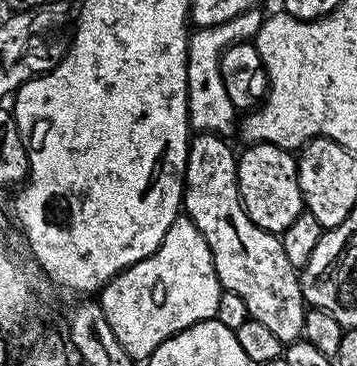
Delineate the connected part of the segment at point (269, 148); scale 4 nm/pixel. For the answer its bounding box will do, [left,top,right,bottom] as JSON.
[237,143,305,234]

